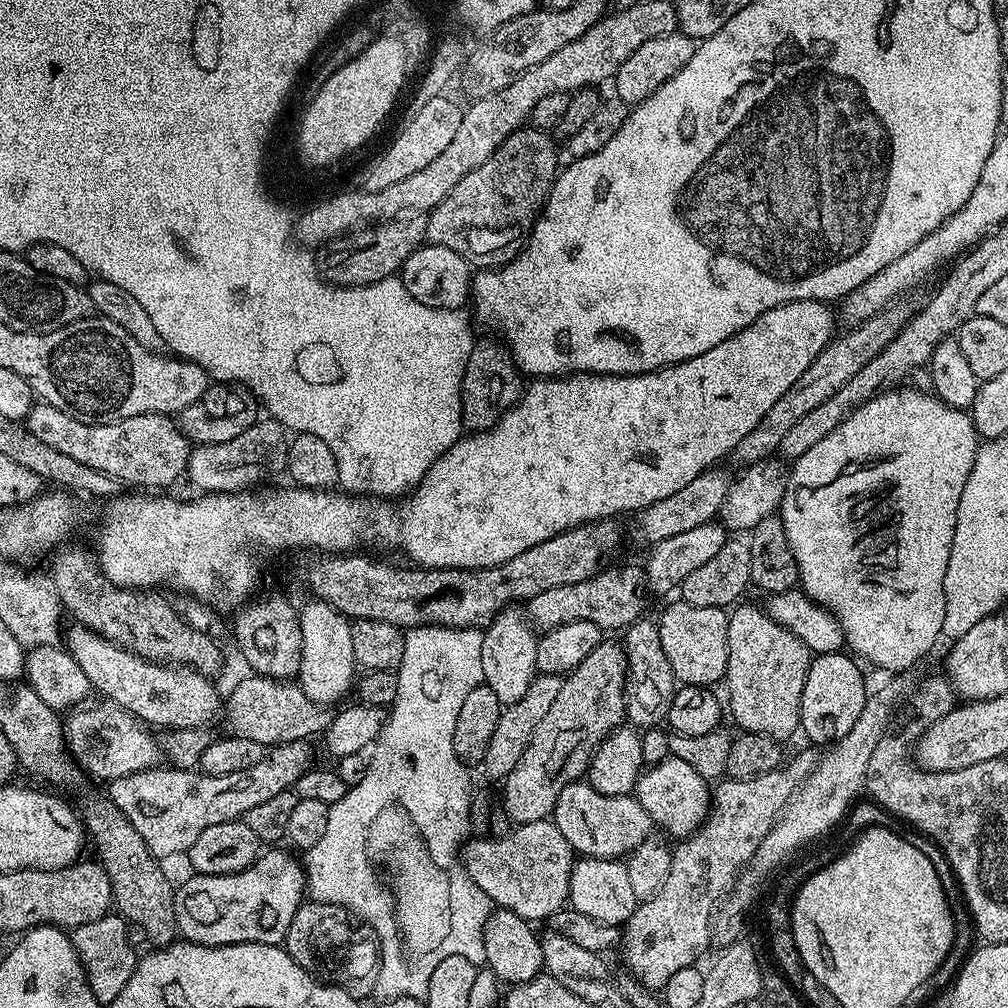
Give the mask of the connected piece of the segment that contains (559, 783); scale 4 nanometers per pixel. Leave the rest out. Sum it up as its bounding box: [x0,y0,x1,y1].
[502,642,628,825]

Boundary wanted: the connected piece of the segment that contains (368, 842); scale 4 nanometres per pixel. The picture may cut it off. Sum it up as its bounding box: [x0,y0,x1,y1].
[302,624,494,1000]

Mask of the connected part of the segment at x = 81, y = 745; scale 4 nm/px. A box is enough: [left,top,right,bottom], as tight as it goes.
[66,702,162,782]

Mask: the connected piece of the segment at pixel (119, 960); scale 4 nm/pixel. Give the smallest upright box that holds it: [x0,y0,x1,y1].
[71,914,138,1006]

